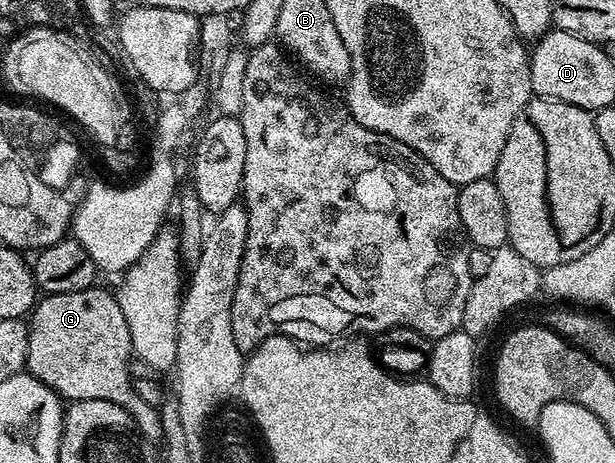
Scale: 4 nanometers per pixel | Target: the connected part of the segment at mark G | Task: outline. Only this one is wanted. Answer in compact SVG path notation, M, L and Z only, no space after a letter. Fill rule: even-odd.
M98 289L47 294L37 299L28 318L32 329L25 369L63 399L114 402L130 413L131 423L148 441L161 443L162 415L159 407L140 400L130 383L130 370L126 367L132 359L130 333L117 297L111 291L109 294Z

